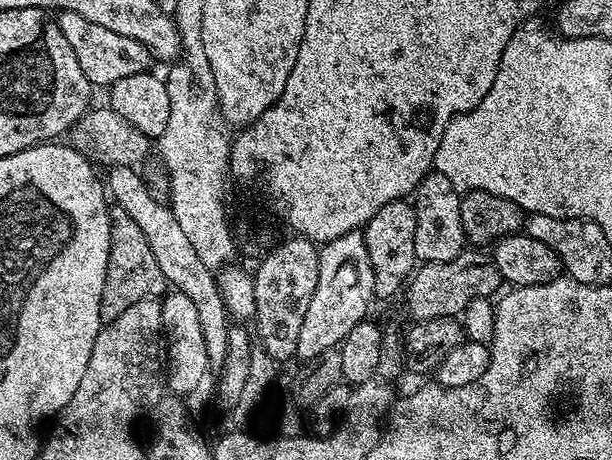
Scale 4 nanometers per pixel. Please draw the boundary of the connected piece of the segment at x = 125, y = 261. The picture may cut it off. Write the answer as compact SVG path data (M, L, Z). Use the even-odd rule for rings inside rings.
M117 205L111 208L110 214L112 217L110 261L106 269L106 285L102 289L102 305L100 306L100 317L104 323L114 321L119 314L126 313L130 305L138 305L138 301L163 296L170 287L162 269L158 269L158 260L154 258L145 234L142 233L134 218Z

